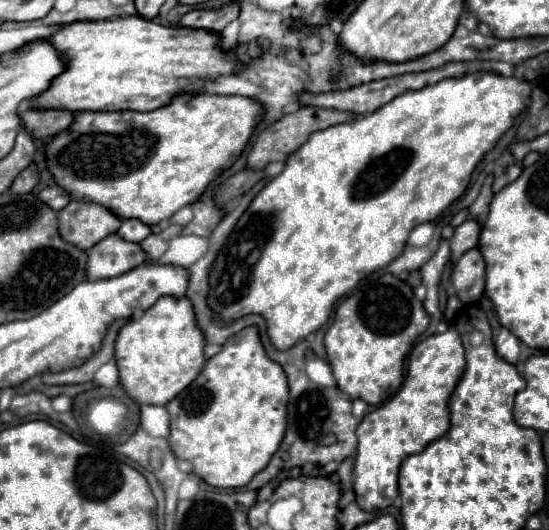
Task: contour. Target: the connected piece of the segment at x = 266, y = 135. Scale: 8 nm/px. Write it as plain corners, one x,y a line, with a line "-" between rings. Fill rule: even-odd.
300,106
300,110
292,112
292,114
284,114
278,122
270,124
268,128
264,128
254,146
250,148
248,152
248,158
246,158
246,168
252,168
252,170
262,170
266,168
266,164
270,162
278,162
278,160
286,160
292,152
296,152
312,132
318,132
318,130
326,130
334,124
342,124
346,120
350,120
352,114
348,112
338,112
338,110
326,110
326,108
312,108
312,106

